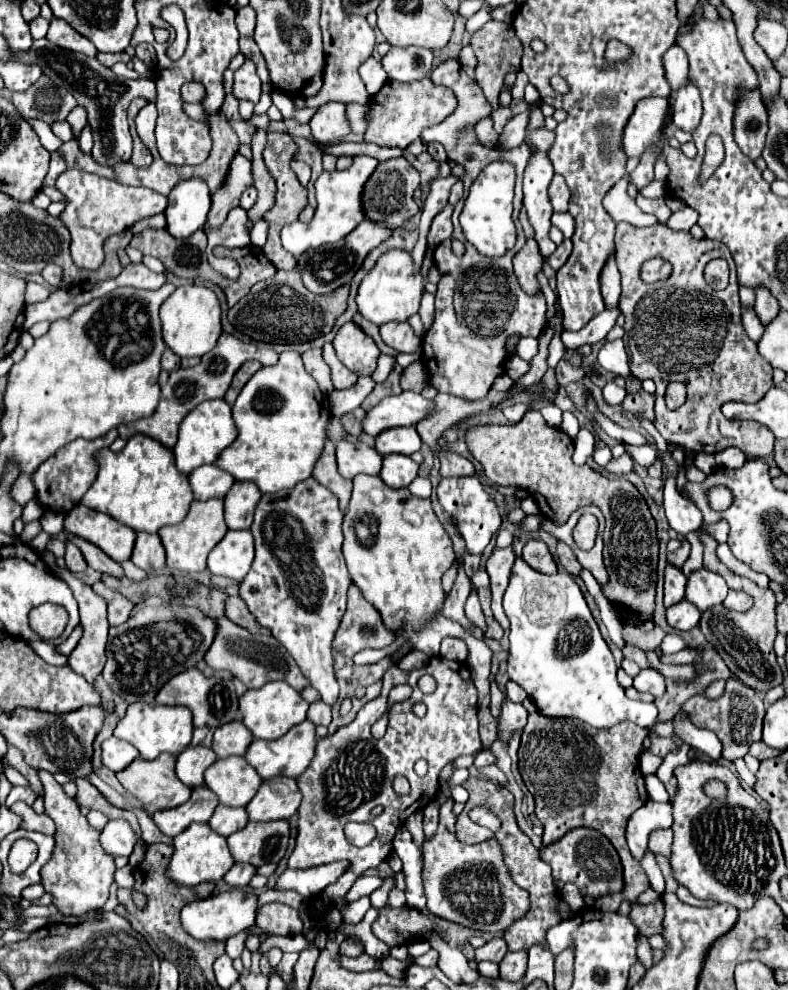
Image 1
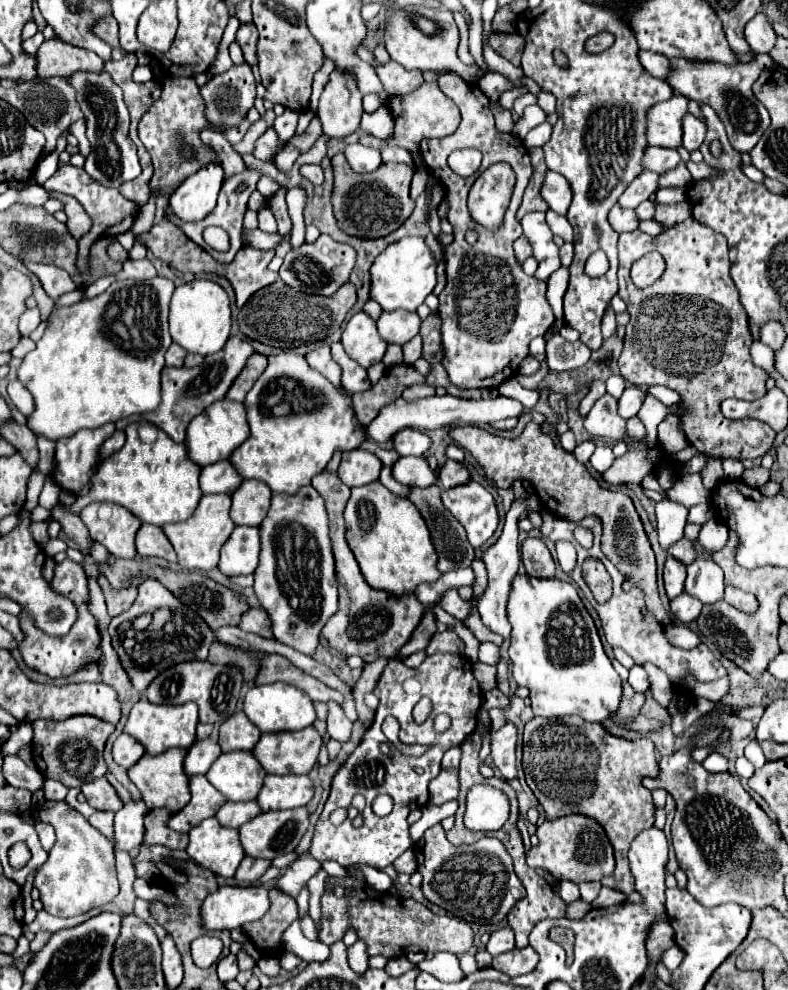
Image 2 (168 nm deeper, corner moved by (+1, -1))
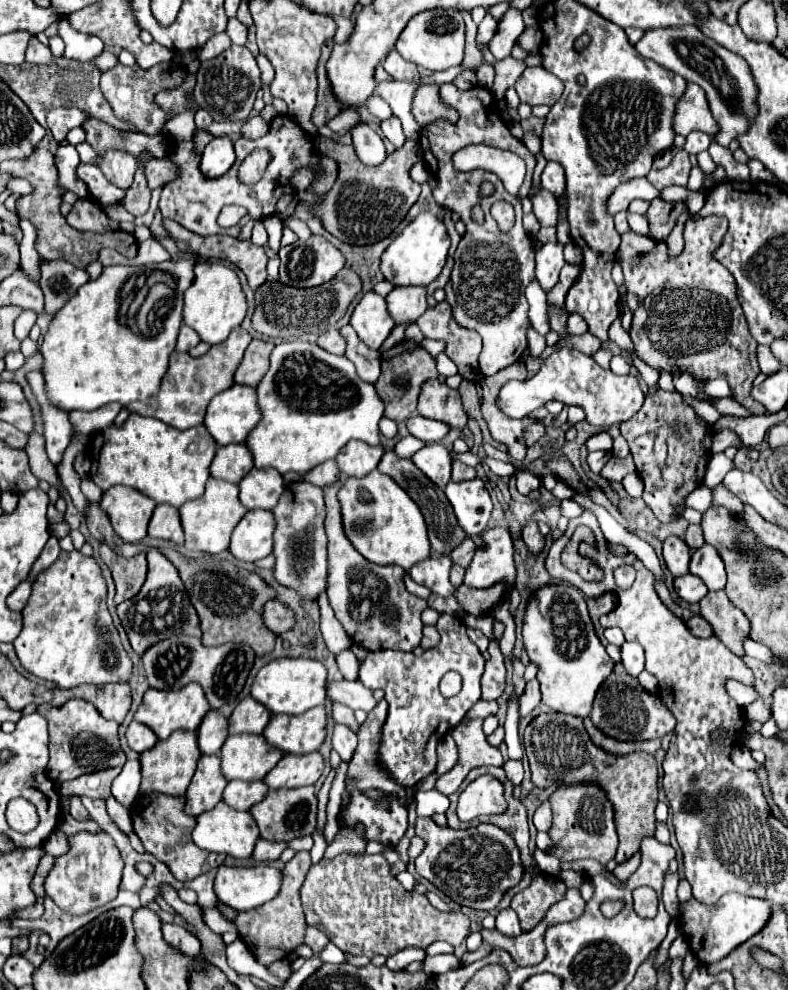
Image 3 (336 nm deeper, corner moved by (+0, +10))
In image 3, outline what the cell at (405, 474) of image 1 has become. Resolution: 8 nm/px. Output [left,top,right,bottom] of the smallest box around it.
[413,443,451,489]

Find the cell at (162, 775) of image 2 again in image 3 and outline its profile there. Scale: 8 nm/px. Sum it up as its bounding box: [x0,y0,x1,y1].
[141,731,201,797]

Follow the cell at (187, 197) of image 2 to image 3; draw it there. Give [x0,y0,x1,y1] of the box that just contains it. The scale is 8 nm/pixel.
[201,135,235,177]

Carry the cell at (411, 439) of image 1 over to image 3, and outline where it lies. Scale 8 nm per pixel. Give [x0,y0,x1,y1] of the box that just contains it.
[407,415,449,443]

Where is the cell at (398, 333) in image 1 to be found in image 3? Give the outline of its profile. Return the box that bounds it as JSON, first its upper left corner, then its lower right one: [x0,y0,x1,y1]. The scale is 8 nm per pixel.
[387,287,427,325]

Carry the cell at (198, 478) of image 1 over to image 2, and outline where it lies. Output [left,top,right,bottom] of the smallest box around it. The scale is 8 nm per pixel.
[200,460,242,494]

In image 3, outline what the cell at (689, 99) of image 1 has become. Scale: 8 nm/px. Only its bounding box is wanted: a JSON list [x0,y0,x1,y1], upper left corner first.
[683,131,711,155]

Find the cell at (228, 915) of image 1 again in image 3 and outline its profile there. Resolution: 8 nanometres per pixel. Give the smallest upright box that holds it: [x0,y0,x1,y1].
[215,865,283,911]

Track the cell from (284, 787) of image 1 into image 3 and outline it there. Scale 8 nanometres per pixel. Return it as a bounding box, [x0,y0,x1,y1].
[263,751,325,789]

